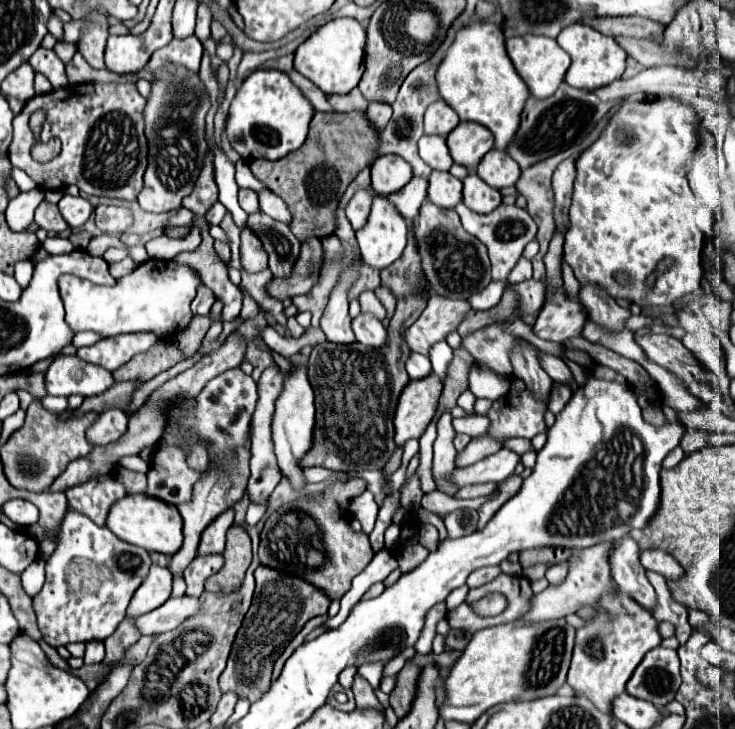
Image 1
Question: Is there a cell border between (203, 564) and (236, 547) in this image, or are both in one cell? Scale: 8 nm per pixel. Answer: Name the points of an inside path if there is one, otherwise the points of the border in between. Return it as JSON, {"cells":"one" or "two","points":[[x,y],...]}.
{"cells":"two","points":[[205,591],[205,582],[212,575],[218,573],[218,571],[220,571],[220,569],[222,569],[222,567],[224,566],[225,557],[223,553]]}

